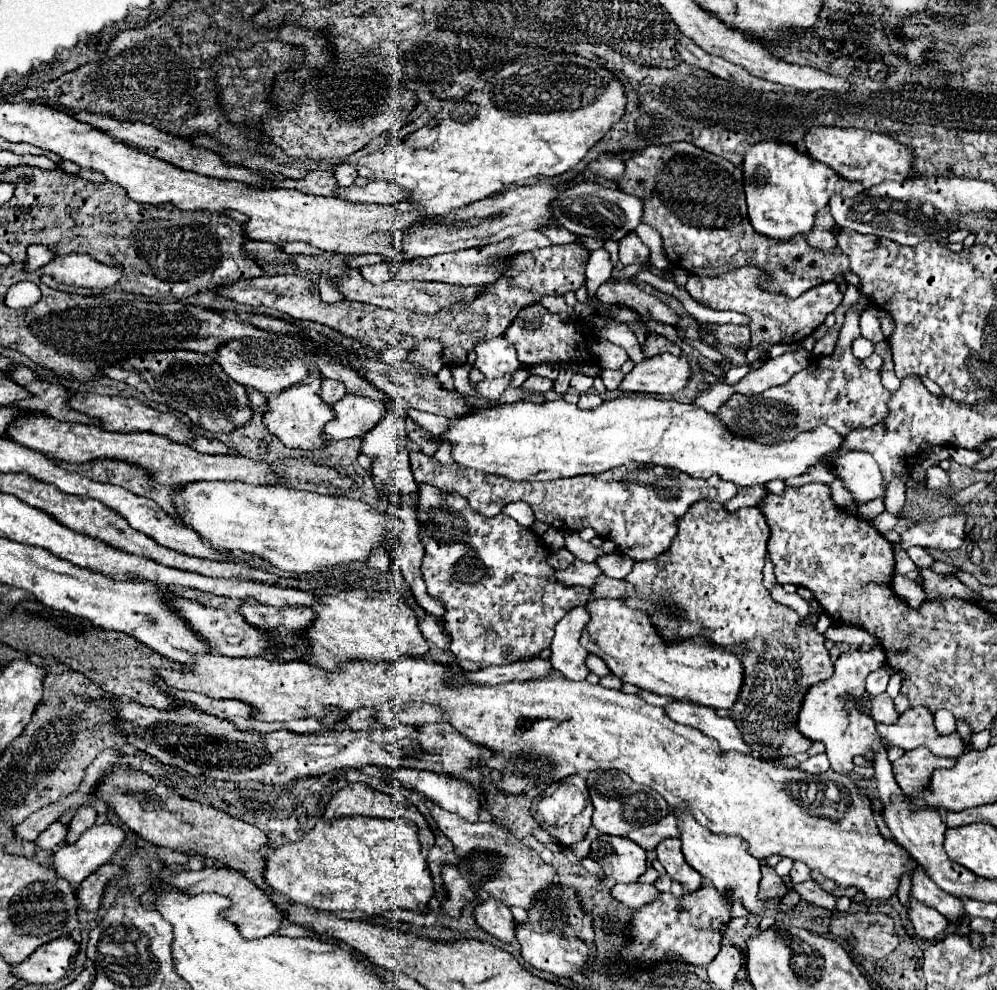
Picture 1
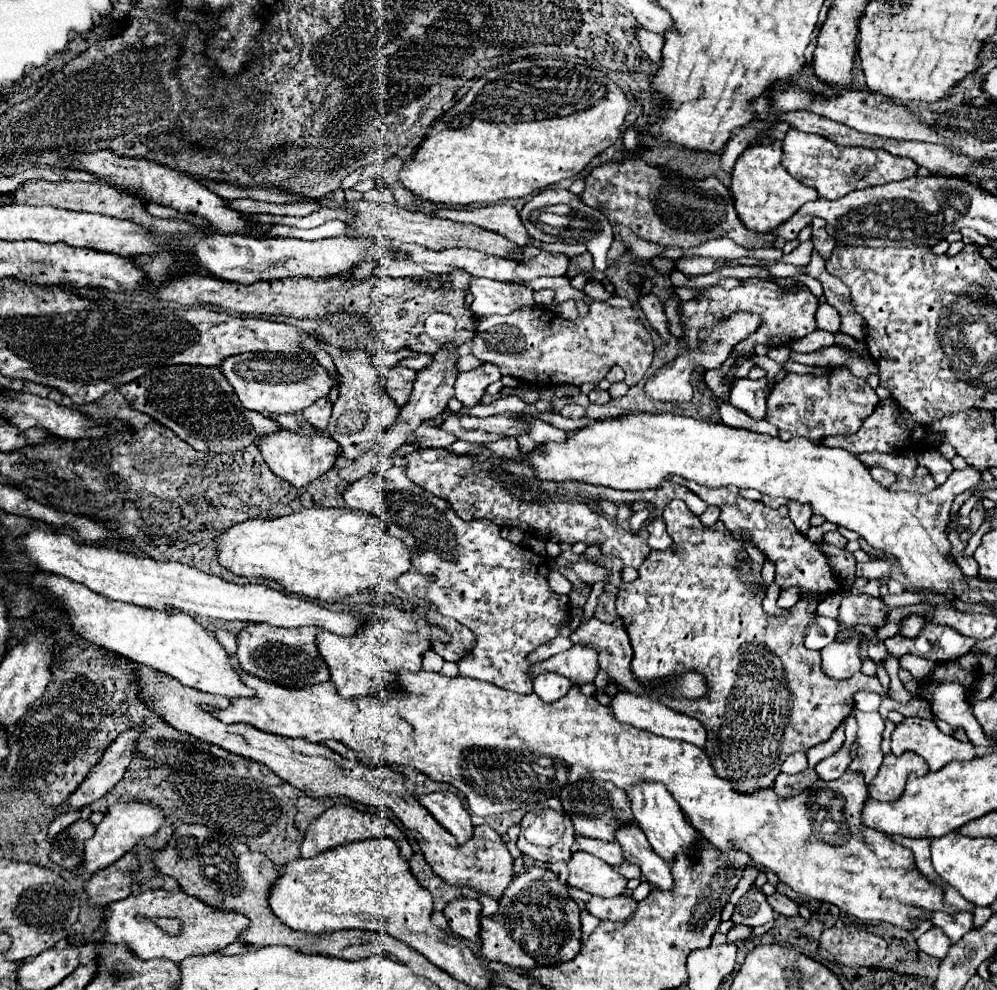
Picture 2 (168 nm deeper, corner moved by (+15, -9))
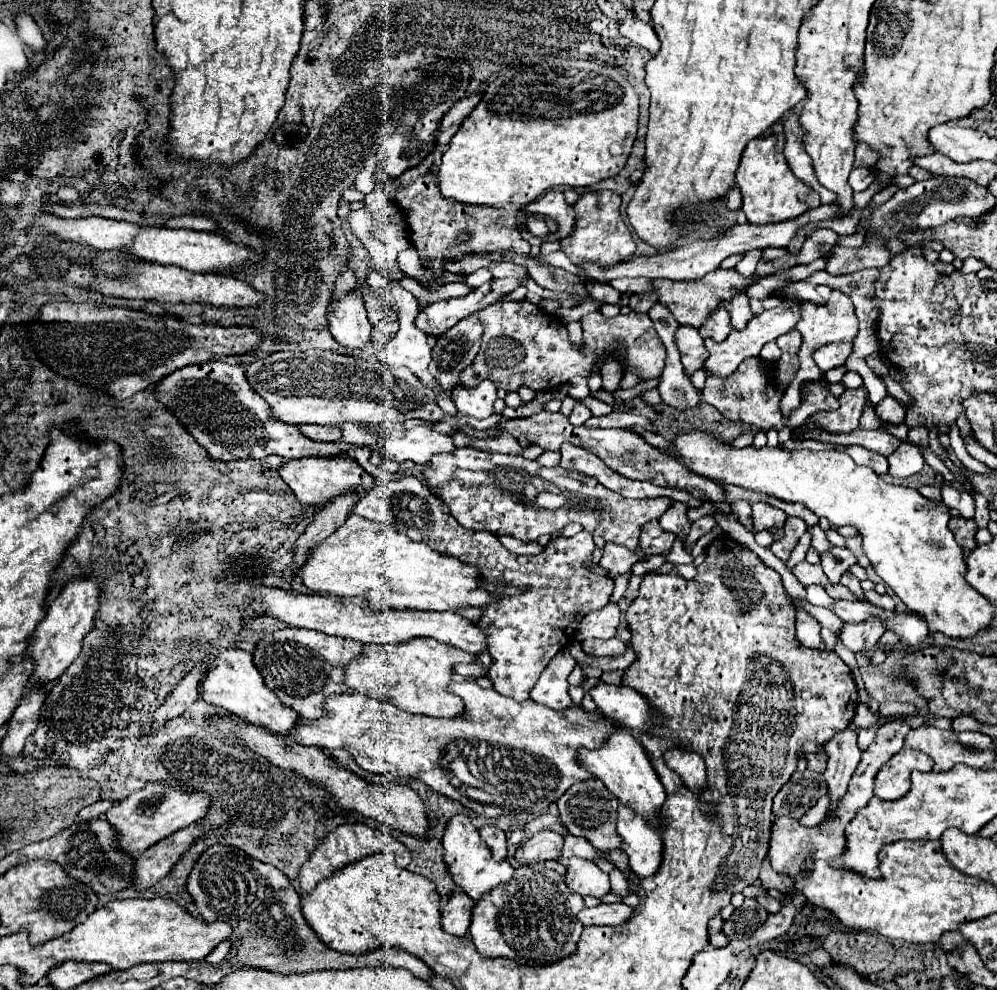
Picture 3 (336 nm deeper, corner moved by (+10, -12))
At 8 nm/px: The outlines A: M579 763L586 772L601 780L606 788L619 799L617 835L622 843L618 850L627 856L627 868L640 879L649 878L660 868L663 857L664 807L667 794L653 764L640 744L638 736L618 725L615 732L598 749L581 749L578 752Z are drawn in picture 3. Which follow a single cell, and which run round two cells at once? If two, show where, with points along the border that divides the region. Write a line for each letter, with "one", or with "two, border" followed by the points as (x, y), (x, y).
A: two, border (621, 804), (630, 807), (640, 815), (660, 838)

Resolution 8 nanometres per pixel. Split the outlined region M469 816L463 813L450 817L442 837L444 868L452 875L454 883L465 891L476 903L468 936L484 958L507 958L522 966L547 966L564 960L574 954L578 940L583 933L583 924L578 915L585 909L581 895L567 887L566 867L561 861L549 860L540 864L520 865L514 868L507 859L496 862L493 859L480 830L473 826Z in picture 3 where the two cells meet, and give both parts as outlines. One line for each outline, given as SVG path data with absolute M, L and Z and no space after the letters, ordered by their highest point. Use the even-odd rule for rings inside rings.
M463 813L450 817L442 837L444 851L444 868L452 875L454 883L465 891L474 901L481 900L483 895L497 888L499 884L507 883L513 878L515 868L507 862L496 862L493 859L485 841L481 838L480 830L473 826L469 816Z
M561 861L520 865L507 883L476 901L468 936L484 958L507 958L522 966L547 966L574 954L583 933L578 915L585 909L581 895L567 887Z

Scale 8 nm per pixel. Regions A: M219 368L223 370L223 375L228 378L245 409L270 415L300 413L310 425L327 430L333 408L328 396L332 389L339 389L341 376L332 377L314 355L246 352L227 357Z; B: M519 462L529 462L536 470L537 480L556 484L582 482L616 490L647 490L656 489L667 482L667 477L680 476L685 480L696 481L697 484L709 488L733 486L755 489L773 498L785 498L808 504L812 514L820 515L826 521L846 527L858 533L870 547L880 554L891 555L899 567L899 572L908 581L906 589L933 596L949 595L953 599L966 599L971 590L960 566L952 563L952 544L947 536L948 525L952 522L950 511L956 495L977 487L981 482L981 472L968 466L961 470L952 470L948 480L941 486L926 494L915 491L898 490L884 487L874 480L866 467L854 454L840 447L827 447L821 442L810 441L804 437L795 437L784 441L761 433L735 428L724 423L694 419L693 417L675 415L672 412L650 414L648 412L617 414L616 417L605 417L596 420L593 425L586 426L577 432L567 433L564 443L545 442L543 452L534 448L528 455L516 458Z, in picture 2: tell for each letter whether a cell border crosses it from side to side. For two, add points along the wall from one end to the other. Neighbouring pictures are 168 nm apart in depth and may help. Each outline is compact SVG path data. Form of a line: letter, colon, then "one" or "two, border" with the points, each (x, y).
A: two, border (327, 398), (322, 396), (300, 413)
B: one

